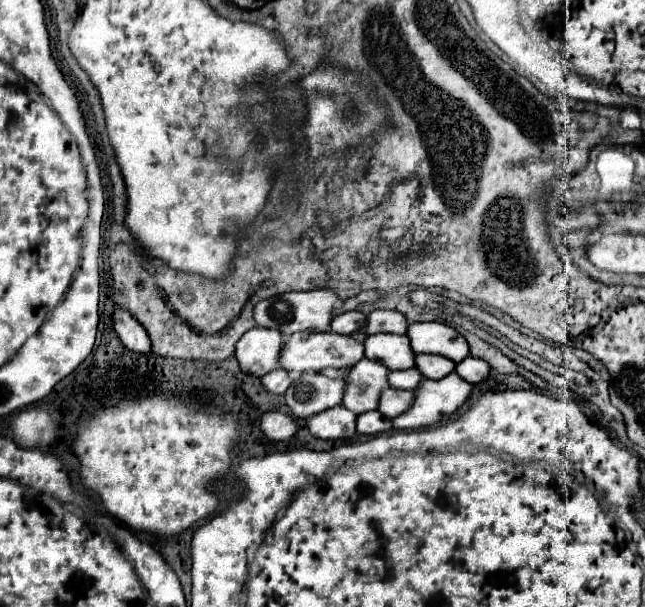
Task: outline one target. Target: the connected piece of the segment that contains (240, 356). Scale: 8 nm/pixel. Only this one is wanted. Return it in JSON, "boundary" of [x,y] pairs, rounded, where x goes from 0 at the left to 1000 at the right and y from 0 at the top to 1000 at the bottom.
{"boundary":[[[412,539],[388,542],[366,565],[366,591],[372,598],[372,608],[394,621],[406,621],[416,611],[431,608],[437,565],[440,555],[434,545],[412,542]]]}

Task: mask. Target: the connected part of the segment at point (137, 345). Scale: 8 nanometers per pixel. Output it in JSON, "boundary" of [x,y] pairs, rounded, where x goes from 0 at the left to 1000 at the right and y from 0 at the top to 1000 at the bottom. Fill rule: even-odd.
{"boundary":[[[180,506],[177,512],[177,542],[183,549],[183,558],[189,568],[208,582],[233,582],[233,555],[223,545],[223,539],[198,519],[198,512],[189,512]]]}

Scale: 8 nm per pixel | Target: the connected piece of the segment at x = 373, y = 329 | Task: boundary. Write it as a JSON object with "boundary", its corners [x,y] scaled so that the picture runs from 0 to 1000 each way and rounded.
{"boundary":[[[577,512],[567,519],[567,532],[564,532],[564,545],[555,545],[549,555],[552,558],[567,558],[571,552],[583,552],[583,549],[617,549],[617,552],[629,552],[633,545],[633,529],[620,512]]]}

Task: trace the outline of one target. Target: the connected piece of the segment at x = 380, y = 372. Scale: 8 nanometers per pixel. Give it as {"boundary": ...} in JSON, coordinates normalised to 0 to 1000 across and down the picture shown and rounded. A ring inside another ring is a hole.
{"boundary":[[[561,591],[540,608],[530,667],[552,684],[586,671],[589,647],[602,638],[602,608],[577,591]]]}

